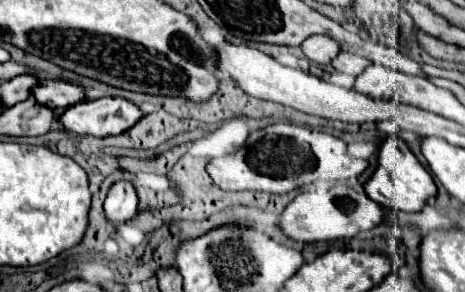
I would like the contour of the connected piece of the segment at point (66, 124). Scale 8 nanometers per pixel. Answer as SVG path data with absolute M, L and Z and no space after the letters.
M102 97L96 101L82 101L64 109L58 123L72 133L108 137L130 129L142 117L140 109L120 97Z

